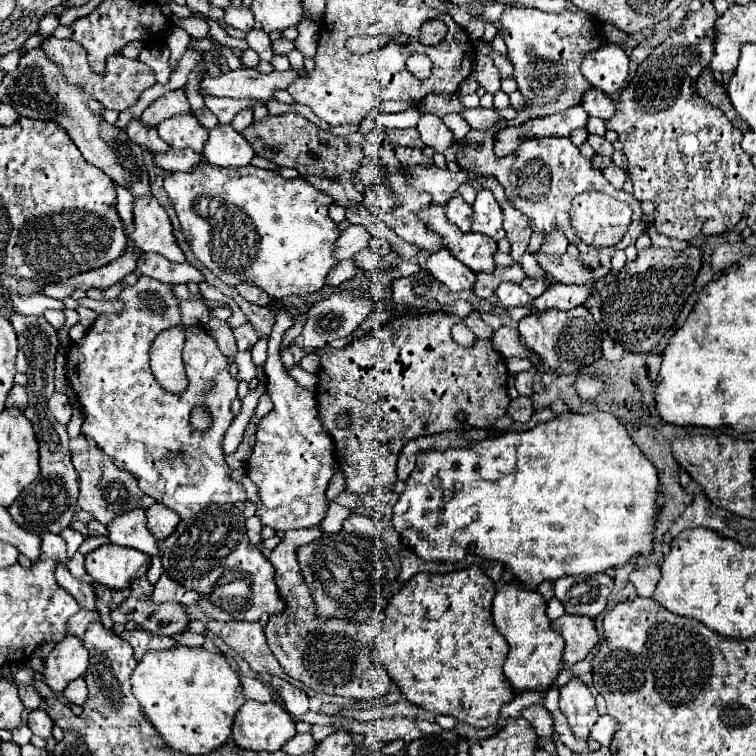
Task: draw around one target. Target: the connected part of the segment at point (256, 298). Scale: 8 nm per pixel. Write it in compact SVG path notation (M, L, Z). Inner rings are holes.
M241 283L241 285L237 287L237 293L239 293L243 299L247 299L249 303L255 303L255 305L267 305L267 303L271 301L265 291L261 291L259 287L249 285L249 283Z

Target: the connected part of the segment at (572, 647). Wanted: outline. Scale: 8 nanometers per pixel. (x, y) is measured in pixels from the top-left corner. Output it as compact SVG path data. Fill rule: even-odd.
M565 613L553 621L553 629L565 637L563 661L567 665L575 665L577 661L583 661L591 653L591 649L599 643L595 621L589 617Z

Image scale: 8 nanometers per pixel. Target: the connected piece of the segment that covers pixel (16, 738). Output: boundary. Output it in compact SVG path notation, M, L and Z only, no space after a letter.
M21 723L19 727L15 727L11 733L13 733L13 739L11 739L11 741L13 741L13 743L17 743L17 745L27 745L27 743L29 743L29 739L33 737L31 729L29 729L25 723Z

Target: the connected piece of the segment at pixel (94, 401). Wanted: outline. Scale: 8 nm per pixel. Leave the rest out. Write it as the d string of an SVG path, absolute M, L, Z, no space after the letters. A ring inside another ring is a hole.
M139 277L135 285L123 289L123 311L121 313L101 313L91 329L85 333L85 337L77 343L73 343L67 351L67 379L73 387L73 391L79 397L79 403L83 407L83 425L81 433L97 443L97 447L119 465L119 469L131 473L141 491L155 501L163 503L165 507L179 513L181 519L191 519L197 515L203 507L211 503L237 503L247 501L247 493L241 483L235 483L231 479L231 469L225 463L225 453L221 449L223 435L229 429L231 421L235 419L231 413L231 401L237 395L237 379L229 375L229 361L223 357L223 353L217 349L211 335L207 335L203 329L185 329L185 347L183 347L183 363L189 387L181 395L173 395L163 391L149 367L149 347L159 331L177 327L181 323L181 311L179 311L179 299L173 293L173 285L163 285L161 281L151 281L151 277ZM143 291L157 291L165 303L171 303L167 313L157 317L155 313L147 311L139 303L139 293ZM193 407L205 407L213 423L217 423L217 435L193 435L189 427L189 415Z

